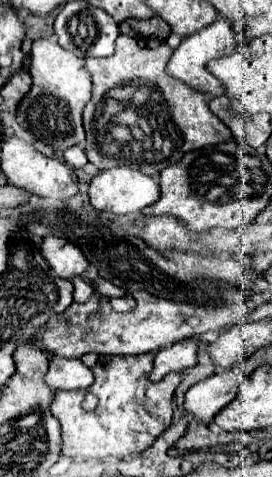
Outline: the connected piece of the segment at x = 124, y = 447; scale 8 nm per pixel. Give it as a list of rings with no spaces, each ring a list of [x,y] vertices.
[[[153,354],[137,356],[99,356],[93,374],[95,382],[87,390],[99,398],[95,410],[85,410],[85,390],[57,390],[51,412],[61,422],[61,454],[71,458],[107,458],[131,456],[147,450],[173,420],[173,394],[181,374],[171,372],[161,382],[151,382]]]

